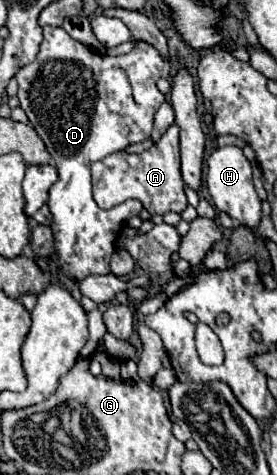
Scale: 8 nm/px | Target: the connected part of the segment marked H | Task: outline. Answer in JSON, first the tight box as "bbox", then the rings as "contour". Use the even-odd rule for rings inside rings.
{"bbox":[207,147,261,231],"contour":[[[221,147],[215,149],[209,157],[209,171],[207,171],[207,187],[209,195],[213,199],[213,205],[219,211],[225,211],[235,223],[245,225],[253,231],[257,231],[259,221],[261,221],[261,203],[253,187],[251,179],[251,165],[245,159],[243,151],[239,147]]]}

